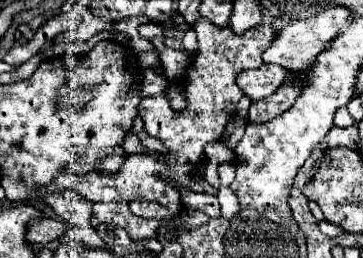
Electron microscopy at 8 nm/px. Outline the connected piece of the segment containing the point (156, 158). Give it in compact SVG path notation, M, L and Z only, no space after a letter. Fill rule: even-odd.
M198 18L194 24L194 30L198 34L198 52L186 70L184 76L184 86L180 88L180 94L186 98L186 108L176 112L170 106L170 98L166 92L156 94L156 96L146 96L140 100L140 118L144 120L144 132L158 142L162 142L168 152L158 154L146 152L142 154L130 154L126 162L122 164L120 172L116 176L106 176L98 172L86 172L86 174L60 174L48 188L42 188L40 192L56 192L56 190L76 190L80 192L86 200L94 202L94 216L112 226L120 226L128 232L132 240L146 242L150 238L156 238L156 230L160 226L158 220L146 220L140 216L134 216L130 212L130 202L144 198L144 200L154 200L168 208L170 212L180 212L182 206L182 196L180 188L190 186L190 180L196 174L196 168L200 166L204 158L204 146L220 142L226 130L226 122L236 114L236 104L244 96L240 86L236 86L236 76L242 70L248 68L260 68L264 64L262 54L264 50L272 44L276 38L276 32L272 30L270 24L246 30L244 34L236 34L230 26L212 26L208 18Z

